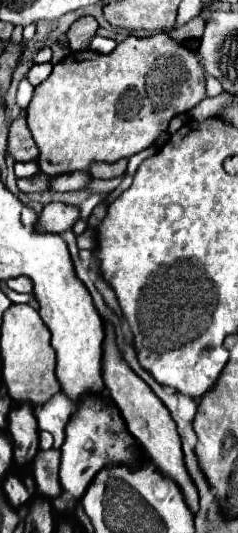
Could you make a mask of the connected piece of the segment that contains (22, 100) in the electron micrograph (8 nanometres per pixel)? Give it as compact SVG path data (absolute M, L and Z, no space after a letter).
M23 78L21 84L19 84L19 90L17 90L17 104L21 108L25 108L29 104L29 100L31 100L31 94L33 94L33 86L29 84L27 78Z

